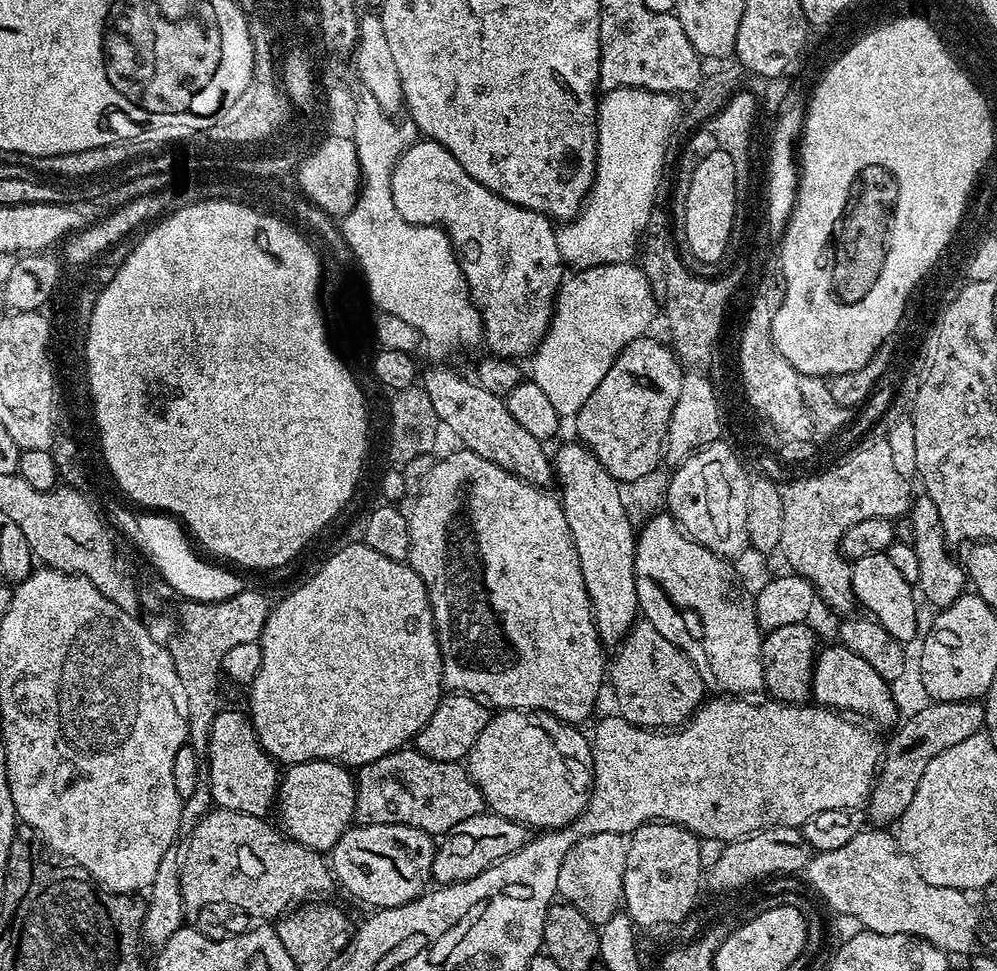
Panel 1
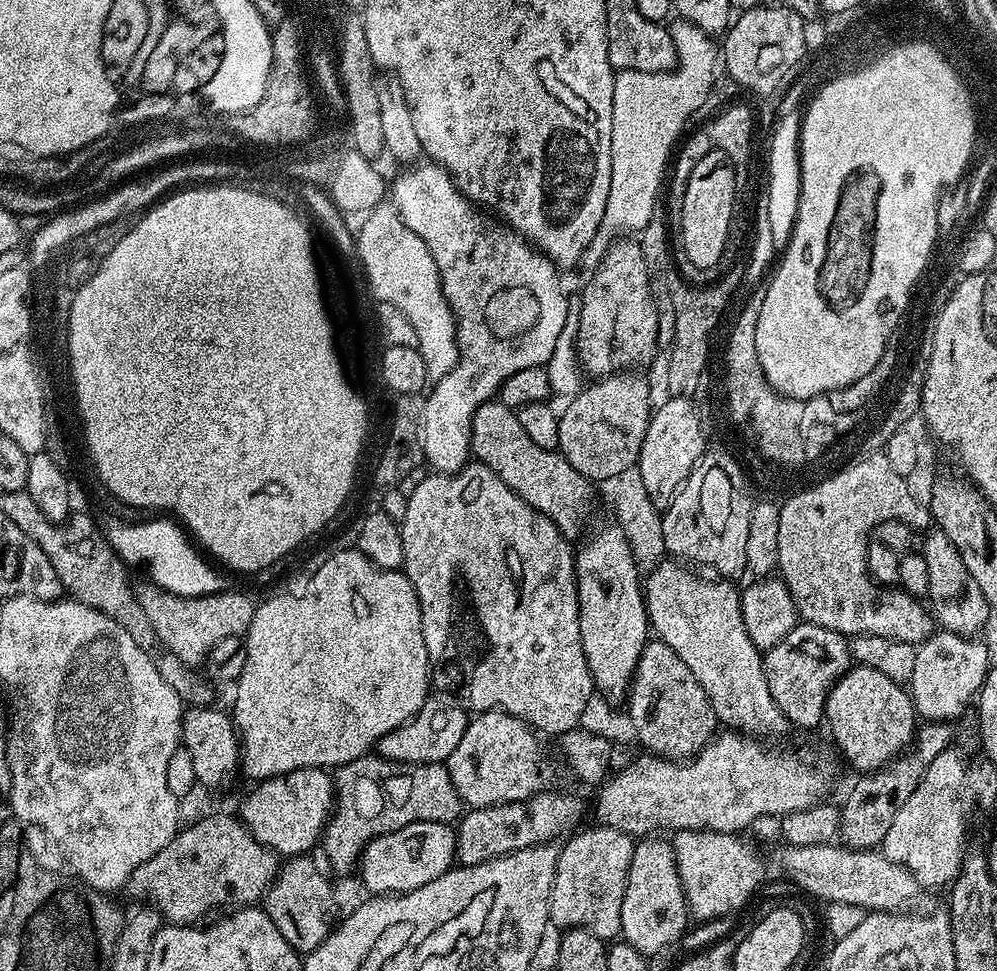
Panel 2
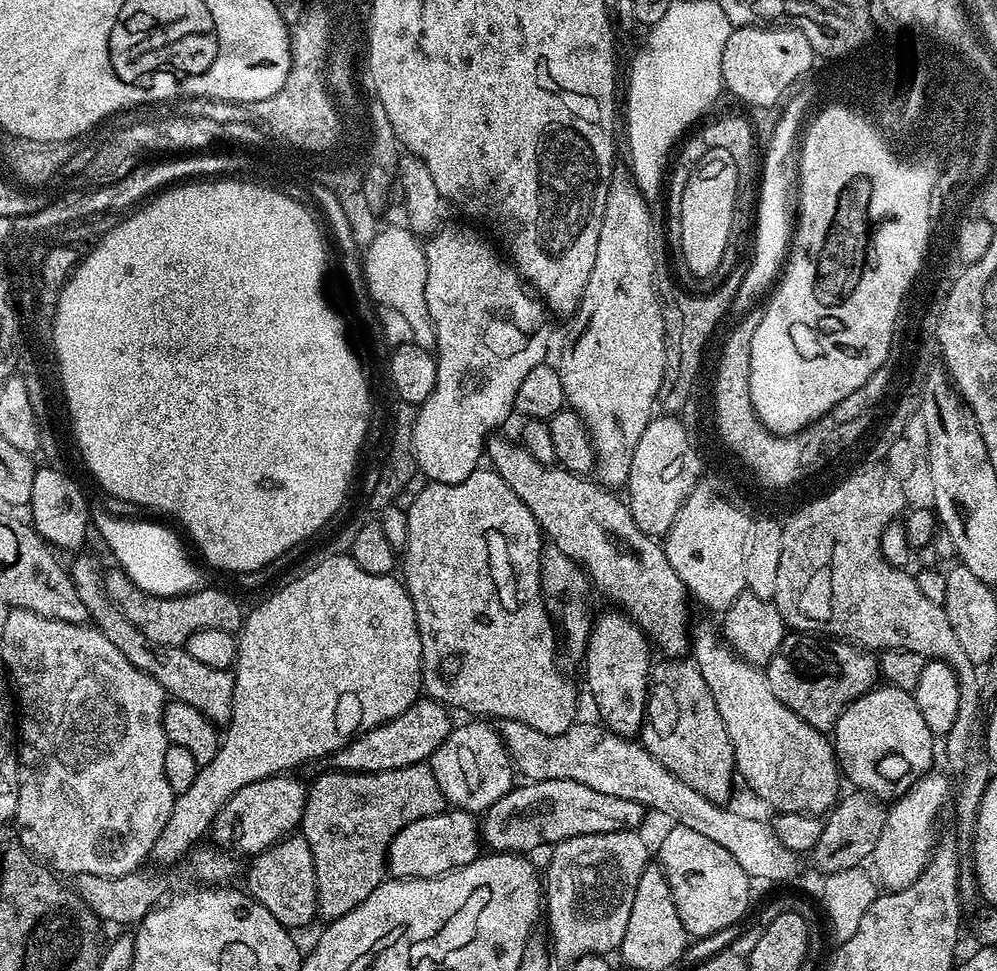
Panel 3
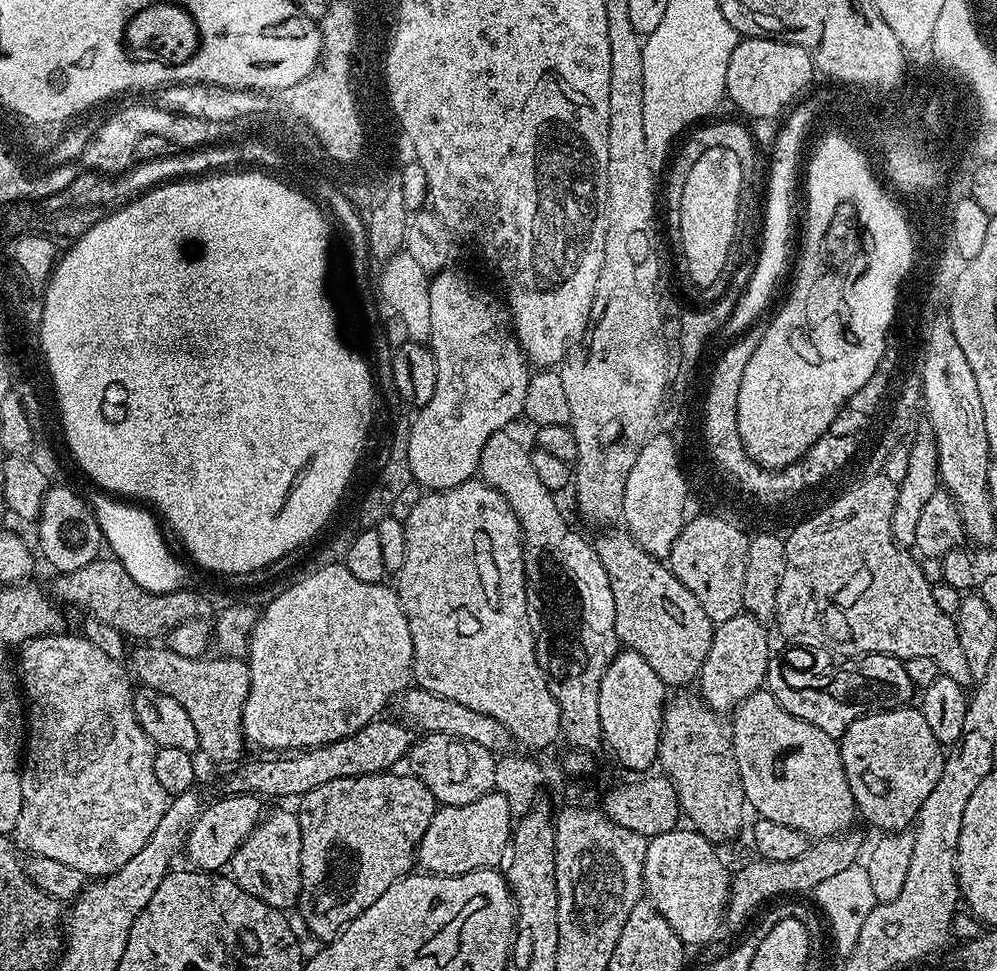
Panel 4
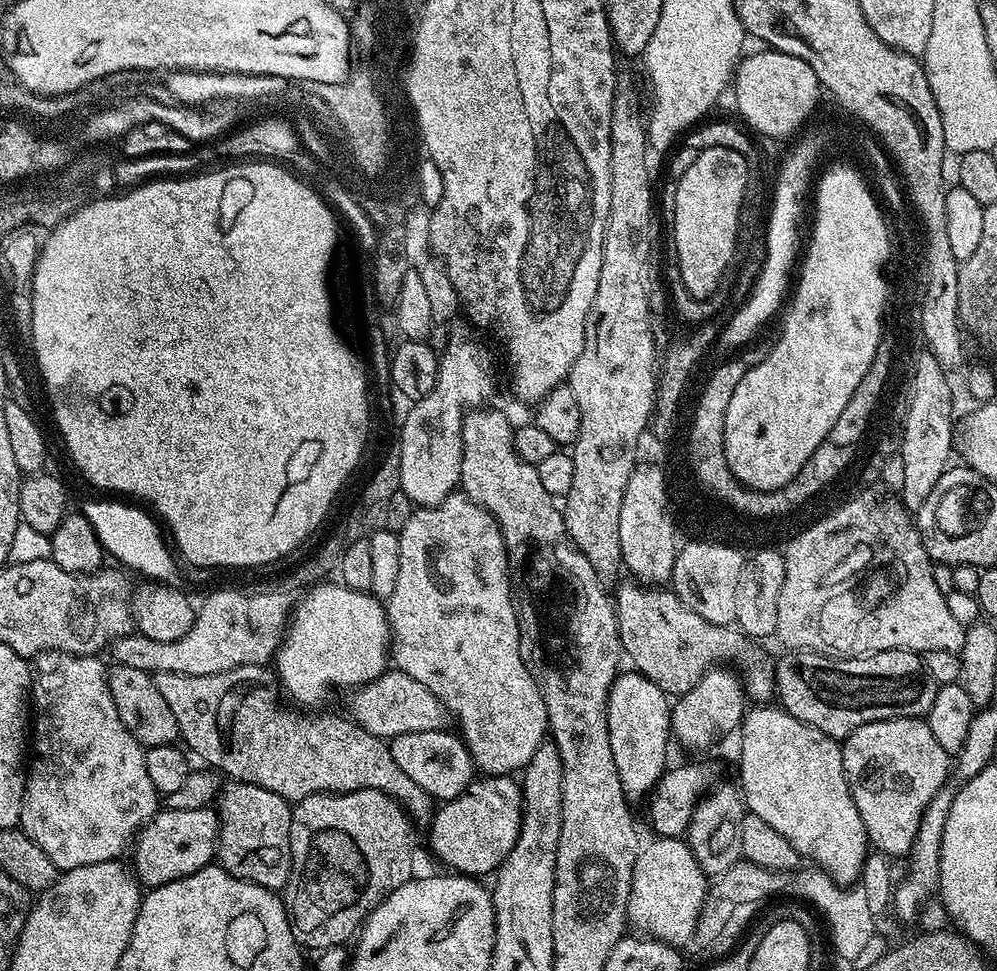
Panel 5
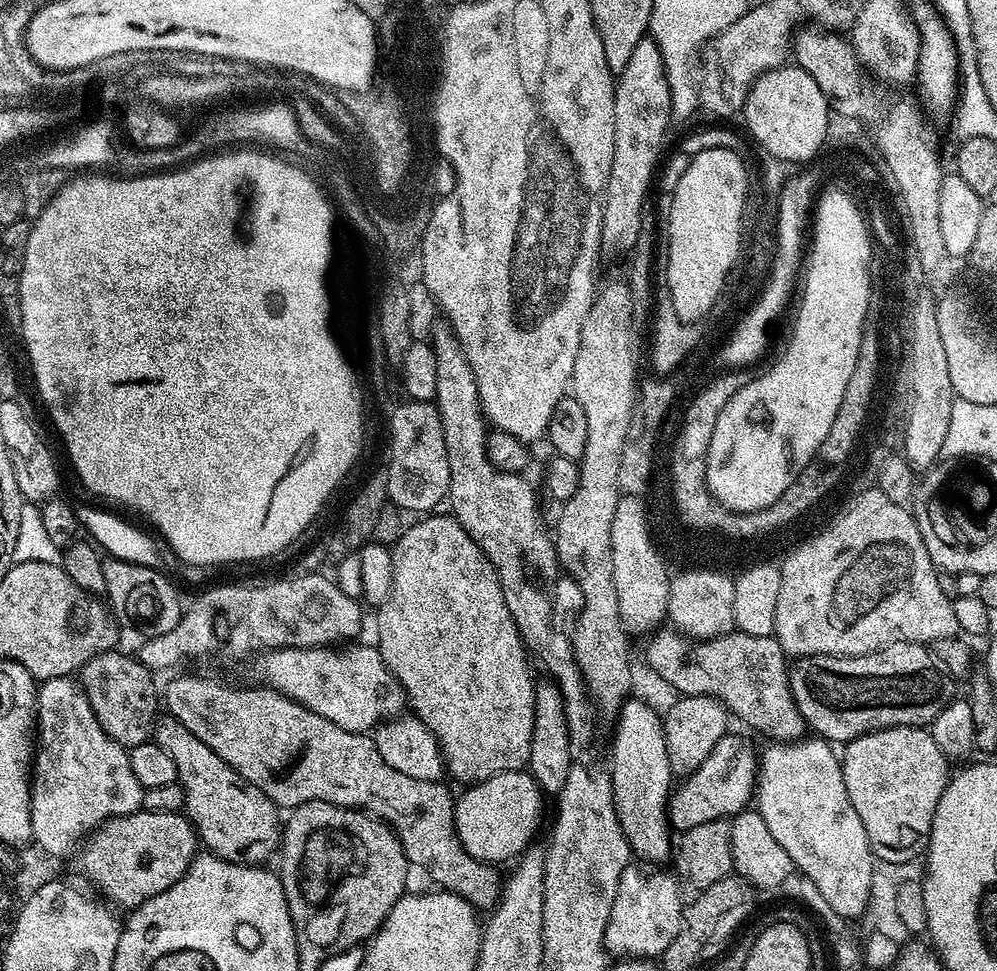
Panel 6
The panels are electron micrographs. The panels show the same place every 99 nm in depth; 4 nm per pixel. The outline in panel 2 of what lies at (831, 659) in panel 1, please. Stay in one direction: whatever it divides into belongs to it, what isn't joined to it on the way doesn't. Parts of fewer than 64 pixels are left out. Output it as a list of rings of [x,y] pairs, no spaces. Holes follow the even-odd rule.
[[[861,664],[849,667],[844,677],[828,691],[828,697],[824,703],[824,720],[826,728],[832,731],[832,740],[844,751],[848,764],[857,768],[857,773],[867,774],[887,764],[889,760],[895,760],[915,741],[918,727],[916,708],[912,705],[912,697],[906,691],[905,685],[890,682],[886,674],[879,670],[870,670],[870,666]]]

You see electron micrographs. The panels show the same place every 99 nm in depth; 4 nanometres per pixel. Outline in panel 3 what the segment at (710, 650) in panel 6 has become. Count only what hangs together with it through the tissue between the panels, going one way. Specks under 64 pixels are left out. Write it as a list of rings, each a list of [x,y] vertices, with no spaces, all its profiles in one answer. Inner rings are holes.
[[[504,434],[493,435],[487,441],[486,460],[506,482],[506,486],[510,486],[510,490],[514,490],[514,494],[522,498],[526,510],[534,514],[541,533],[558,550],[562,550],[562,554],[566,554],[583,566],[591,583],[597,589],[600,587],[616,603],[613,605],[627,614],[655,647],[657,644],[665,652],[663,654],[665,657],[680,658],[689,651],[688,604],[690,605],[690,597],[688,590],[682,578],[674,574],[674,566],[670,566],[670,558],[666,558],[663,543],[659,539],[648,536],[637,526],[627,503],[621,497],[619,500],[616,497],[619,495],[615,491],[605,488],[603,484],[587,475],[567,472],[563,466],[543,464],[538,462],[538,458],[530,458],[523,444]]]

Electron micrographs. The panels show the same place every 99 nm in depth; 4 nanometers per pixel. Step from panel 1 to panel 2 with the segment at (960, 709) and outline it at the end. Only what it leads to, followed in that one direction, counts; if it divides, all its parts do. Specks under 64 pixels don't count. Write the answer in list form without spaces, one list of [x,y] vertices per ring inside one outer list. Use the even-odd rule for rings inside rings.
[[[924,722],[917,727],[916,739],[910,750],[889,760],[877,768],[859,777],[860,781],[853,786],[840,808],[840,835],[843,847],[879,849],[884,843],[898,810],[914,794],[914,786],[922,778],[926,766],[938,758],[938,754],[949,751],[952,744],[953,725],[948,722]]]

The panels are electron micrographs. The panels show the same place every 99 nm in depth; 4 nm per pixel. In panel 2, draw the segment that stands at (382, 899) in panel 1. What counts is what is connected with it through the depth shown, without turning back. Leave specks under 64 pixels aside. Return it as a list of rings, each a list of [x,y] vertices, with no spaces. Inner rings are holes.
[[[414,822],[393,832],[375,836],[364,846],[358,860],[358,873],[372,894],[399,894],[418,890],[426,882],[434,882],[456,860],[456,833],[452,824]]]

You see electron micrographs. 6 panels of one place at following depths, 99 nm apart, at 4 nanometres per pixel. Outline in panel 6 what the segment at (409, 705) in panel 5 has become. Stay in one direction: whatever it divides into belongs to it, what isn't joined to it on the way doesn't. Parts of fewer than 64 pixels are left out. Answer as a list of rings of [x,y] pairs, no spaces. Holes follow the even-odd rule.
[[[360,644],[357,648],[348,647],[352,646],[341,647],[344,648],[341,652],[335,652],[337,649],[332,646],[269,650],[259,657],[260,676],[264,679],[261,681],[275,692],[281,692],[303,708],[310,709],[314,714],[322,714],[322,718],[334,722],[334,726],[342,726],[342,730],[371,733],[385,720],[394,720],[405,711],[404,687],[386,666],[379,647],[372,645],[371,648],[368,644]]]

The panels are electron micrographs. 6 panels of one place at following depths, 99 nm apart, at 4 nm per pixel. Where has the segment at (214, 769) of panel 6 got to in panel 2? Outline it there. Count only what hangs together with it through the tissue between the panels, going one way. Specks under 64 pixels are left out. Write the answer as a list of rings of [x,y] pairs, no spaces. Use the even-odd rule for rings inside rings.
[[[311,855],[293,856],[279,865],[275,880],[264,893],[262,910],[278,926],[278,934],[301,954],[313,952],[338,923],[336,892],[332,884],[320,873]]]

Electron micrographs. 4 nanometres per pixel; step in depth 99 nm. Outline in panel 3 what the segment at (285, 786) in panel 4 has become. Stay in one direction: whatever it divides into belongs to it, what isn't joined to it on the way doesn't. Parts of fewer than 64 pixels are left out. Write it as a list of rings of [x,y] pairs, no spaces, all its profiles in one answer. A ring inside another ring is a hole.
[[[418,698],[402,714],[398,714],[398,718],[366,730],[361,736],[348,743],[345,748],[335,752],[330,757],[331,767],[337,772],[381,772],[431,761],[434,750],[438,750],[438,746],[442,746],[442,742],[446,742],[446,738],[452,733],[454,720],[451,720],[448,715],[450,715],[449,709],[440,701]]]

